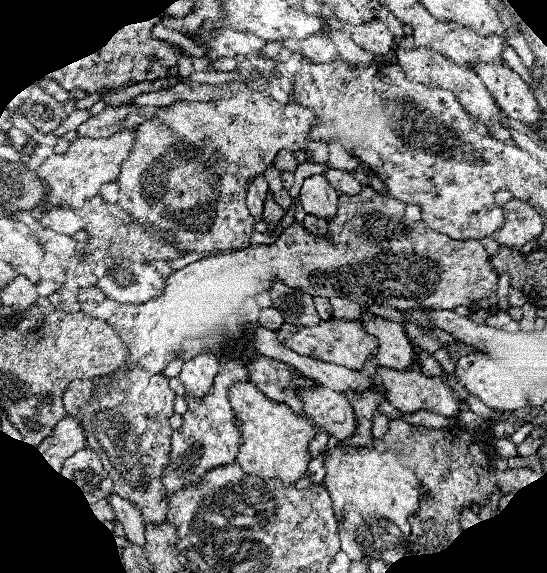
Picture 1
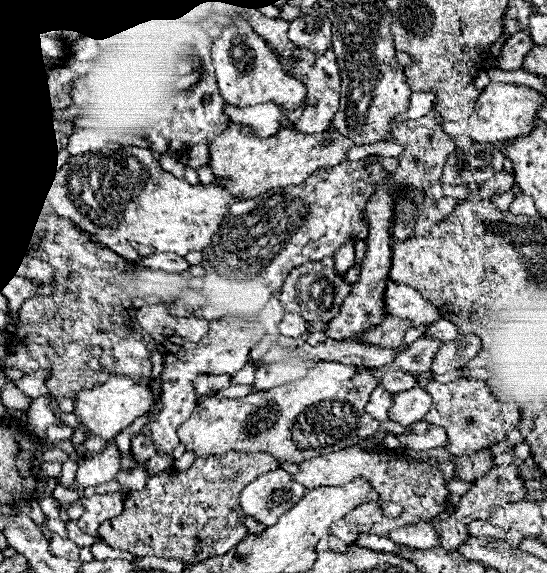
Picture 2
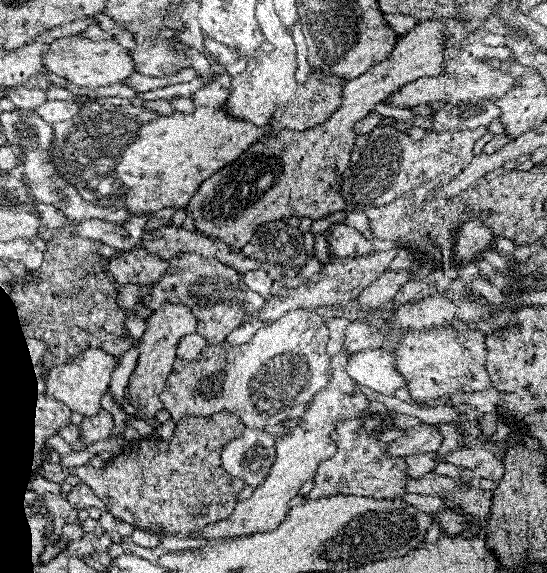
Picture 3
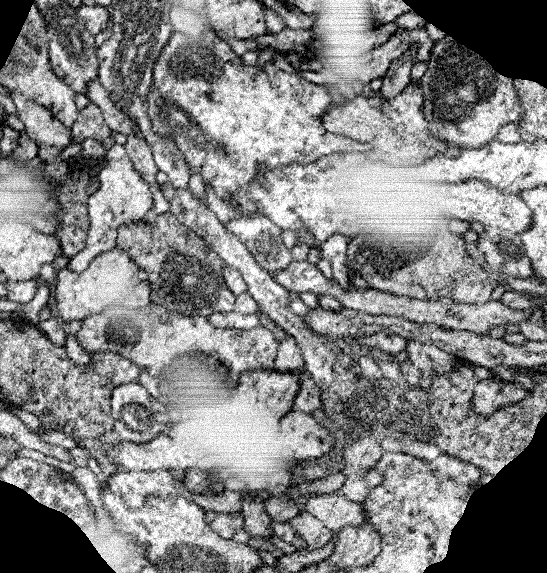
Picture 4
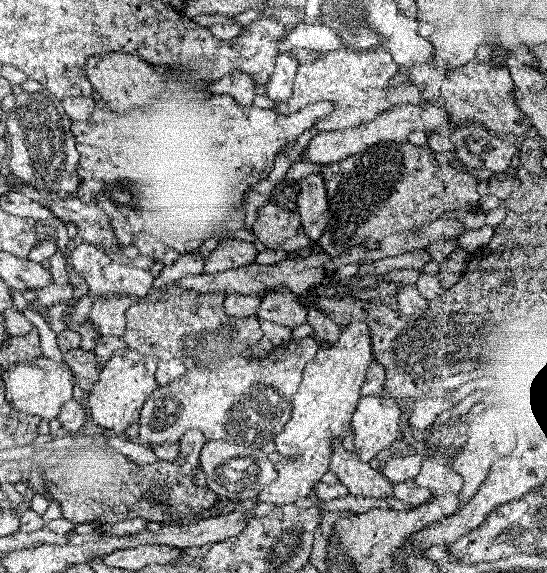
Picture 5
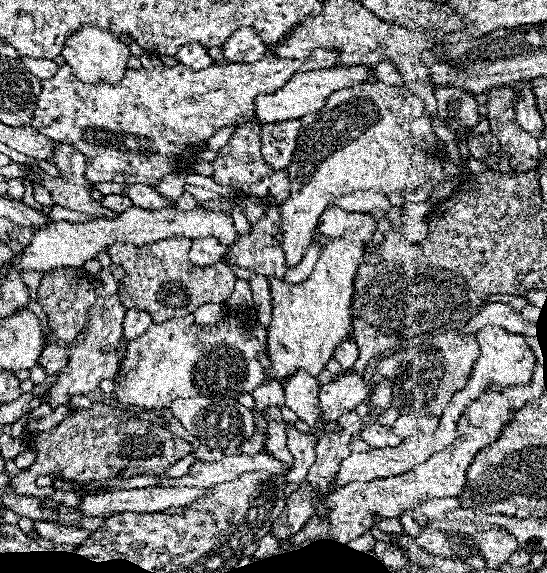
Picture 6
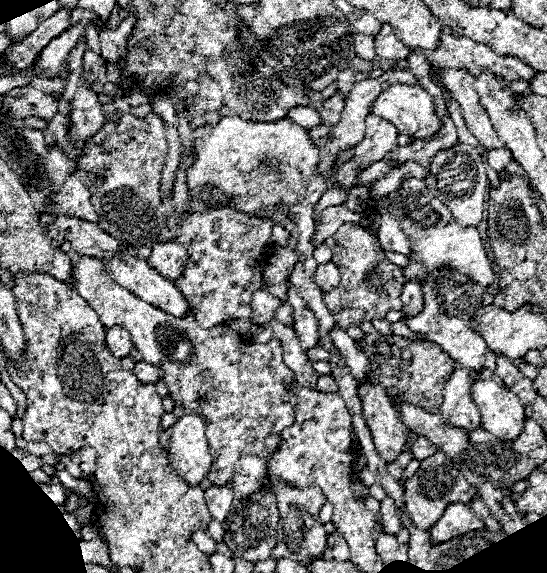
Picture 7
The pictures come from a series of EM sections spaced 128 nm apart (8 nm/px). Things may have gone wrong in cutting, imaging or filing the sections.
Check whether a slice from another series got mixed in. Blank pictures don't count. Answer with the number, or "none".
none

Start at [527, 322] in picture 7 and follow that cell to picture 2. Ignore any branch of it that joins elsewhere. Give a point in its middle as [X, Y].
[223, 354]

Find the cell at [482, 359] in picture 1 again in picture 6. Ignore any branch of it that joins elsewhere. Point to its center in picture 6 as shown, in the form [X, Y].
[17, 344]

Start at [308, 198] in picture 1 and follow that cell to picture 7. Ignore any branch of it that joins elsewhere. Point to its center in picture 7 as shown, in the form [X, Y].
[410, 107]

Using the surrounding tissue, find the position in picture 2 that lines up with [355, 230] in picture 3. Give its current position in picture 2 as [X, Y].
[393, 272]

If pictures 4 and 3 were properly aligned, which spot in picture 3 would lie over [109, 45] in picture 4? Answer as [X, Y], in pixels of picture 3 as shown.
[24, 172]

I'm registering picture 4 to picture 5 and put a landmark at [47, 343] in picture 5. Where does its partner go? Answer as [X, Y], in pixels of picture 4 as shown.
[44, 216]

